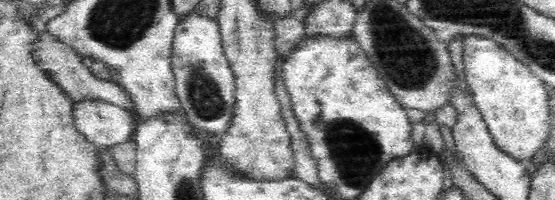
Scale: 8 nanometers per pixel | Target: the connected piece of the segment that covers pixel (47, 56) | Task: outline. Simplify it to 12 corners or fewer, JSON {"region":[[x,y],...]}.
{"region":[[46,31],[32,63],[72,102],[95,98],[131,110],[114,82],[100,80],[69,45]]}

